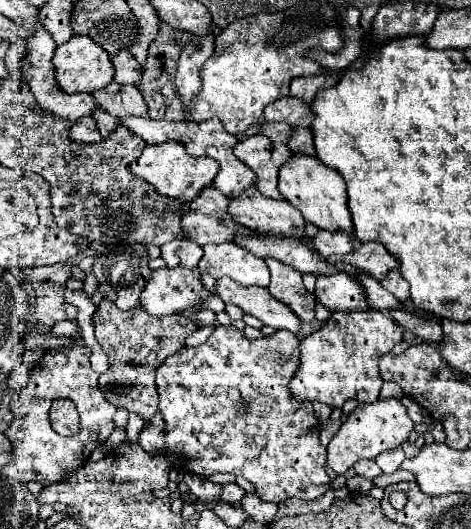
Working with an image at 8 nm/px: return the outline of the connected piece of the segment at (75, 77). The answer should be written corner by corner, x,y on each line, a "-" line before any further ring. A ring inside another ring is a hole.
73,36
69,42
57,46
53,64
55,64
55,72
57,72
57,82
59,82
61,90
67,94
75,94
75,92
91,94
91,92
107,86
107,82
113,80
113,66
111,66
109,54
87,36

